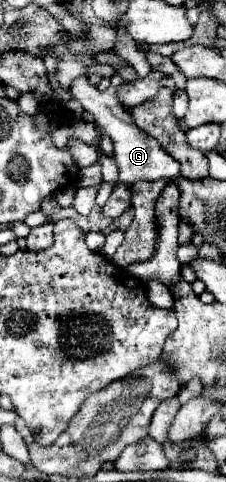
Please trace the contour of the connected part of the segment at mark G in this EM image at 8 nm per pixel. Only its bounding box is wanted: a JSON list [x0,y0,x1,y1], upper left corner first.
[70,75,180,187]

